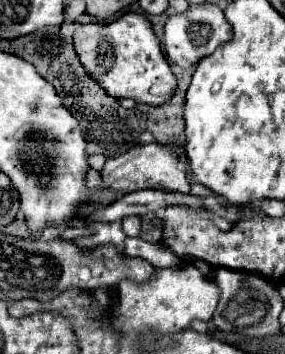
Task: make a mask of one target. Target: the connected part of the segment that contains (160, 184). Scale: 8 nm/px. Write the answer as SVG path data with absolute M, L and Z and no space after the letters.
M147 144L147 146L141 146L137 150L125 152L117 158L109 158L101 170L101 176L103 176L107 188L119 190L123 194L143 190L143 188L161 188L167 192L190 193L187 174L177 166L177 158L171 156L171 152L161 150L159 144Z

